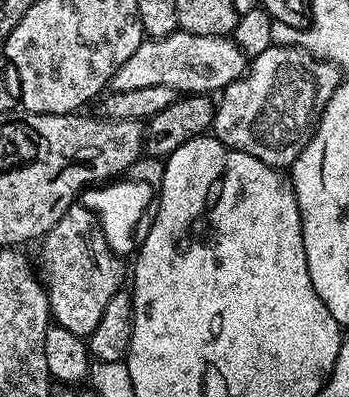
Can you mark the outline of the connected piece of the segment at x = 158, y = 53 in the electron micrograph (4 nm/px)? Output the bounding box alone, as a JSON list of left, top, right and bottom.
[111,31,247,95]

